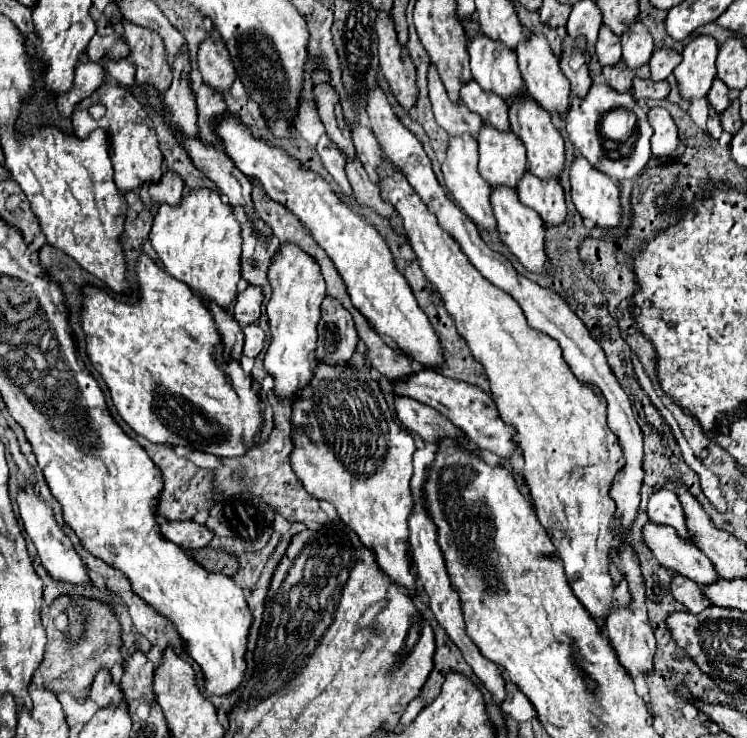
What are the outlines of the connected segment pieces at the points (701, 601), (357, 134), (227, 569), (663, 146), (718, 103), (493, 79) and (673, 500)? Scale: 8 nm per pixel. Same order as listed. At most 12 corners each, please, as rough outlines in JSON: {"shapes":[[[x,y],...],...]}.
{"shapes":[[[672,577],[672,597],[690,613],[712,605],[700,585]],[[352,127],[352,141],[370,181],[380,183],[376,169],[382,149],[374,133]],[[196,549],[192,559],[210,573],[232,577],[238,569],[234,555]],[[654,107],[652,155],[672,157],[678,129],[666,109]],[[714,79],[708,101],[716,113],[730,105],[728,87]],[[486,35],[468,43],[472,77],[508,103],[526,95],[514,51]],[[662,487],[648,499],[648,519],[690,539],[678,495]]]}

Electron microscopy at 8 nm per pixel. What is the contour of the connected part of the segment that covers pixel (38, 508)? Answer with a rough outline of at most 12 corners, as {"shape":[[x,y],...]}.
{"shape":[[18,495],[24,529],[48,575],[92,585],[70,539],[40,497]]}

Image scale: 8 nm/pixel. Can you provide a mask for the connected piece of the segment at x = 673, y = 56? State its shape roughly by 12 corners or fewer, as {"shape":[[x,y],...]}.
{"shape":[[658,49],[650,59],[652,81],[664,81],[682,55]]}

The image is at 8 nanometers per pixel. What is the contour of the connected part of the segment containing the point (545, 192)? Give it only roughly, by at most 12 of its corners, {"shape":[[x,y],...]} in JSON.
{"shape":[[526,173],[518,197],[554,227],[566,221],[564,189],[556,179]]}

